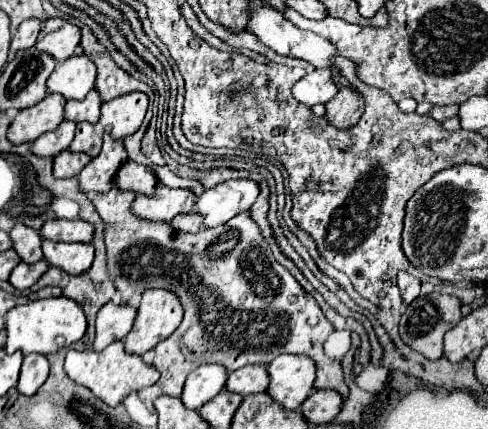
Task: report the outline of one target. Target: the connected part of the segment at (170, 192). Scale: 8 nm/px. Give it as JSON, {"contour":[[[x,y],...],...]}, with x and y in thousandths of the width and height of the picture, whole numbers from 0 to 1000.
{"contour":[[[320,441],[311,459],[283,455],[270,473],[270,497],[295,515],[340,515],[348,520],[369,497],[393,497],[398,450],[385,441]]]}

